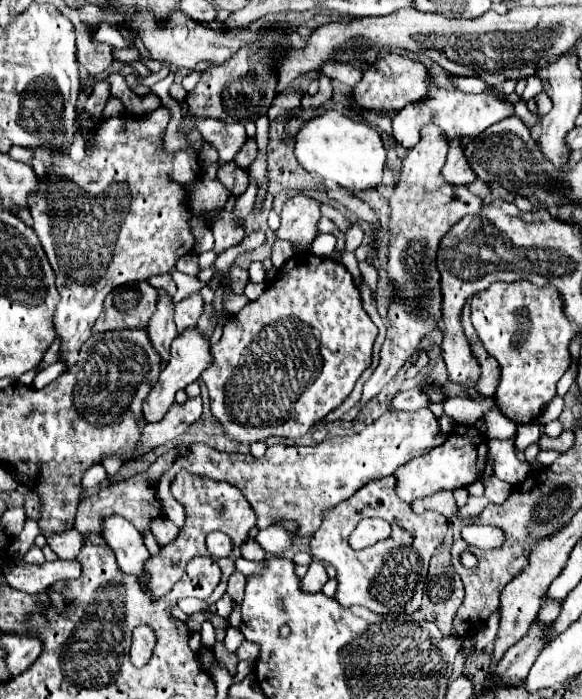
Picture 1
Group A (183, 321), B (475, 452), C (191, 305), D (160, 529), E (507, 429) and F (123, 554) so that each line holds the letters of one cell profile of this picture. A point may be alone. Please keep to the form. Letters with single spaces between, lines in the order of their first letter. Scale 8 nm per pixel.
A C
B
D
E
F

